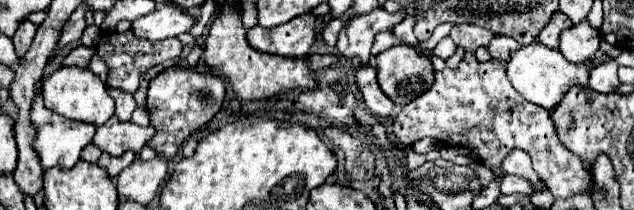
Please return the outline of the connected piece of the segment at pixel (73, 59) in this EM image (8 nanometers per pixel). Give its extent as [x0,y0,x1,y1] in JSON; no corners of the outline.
[62,45,96,69]

